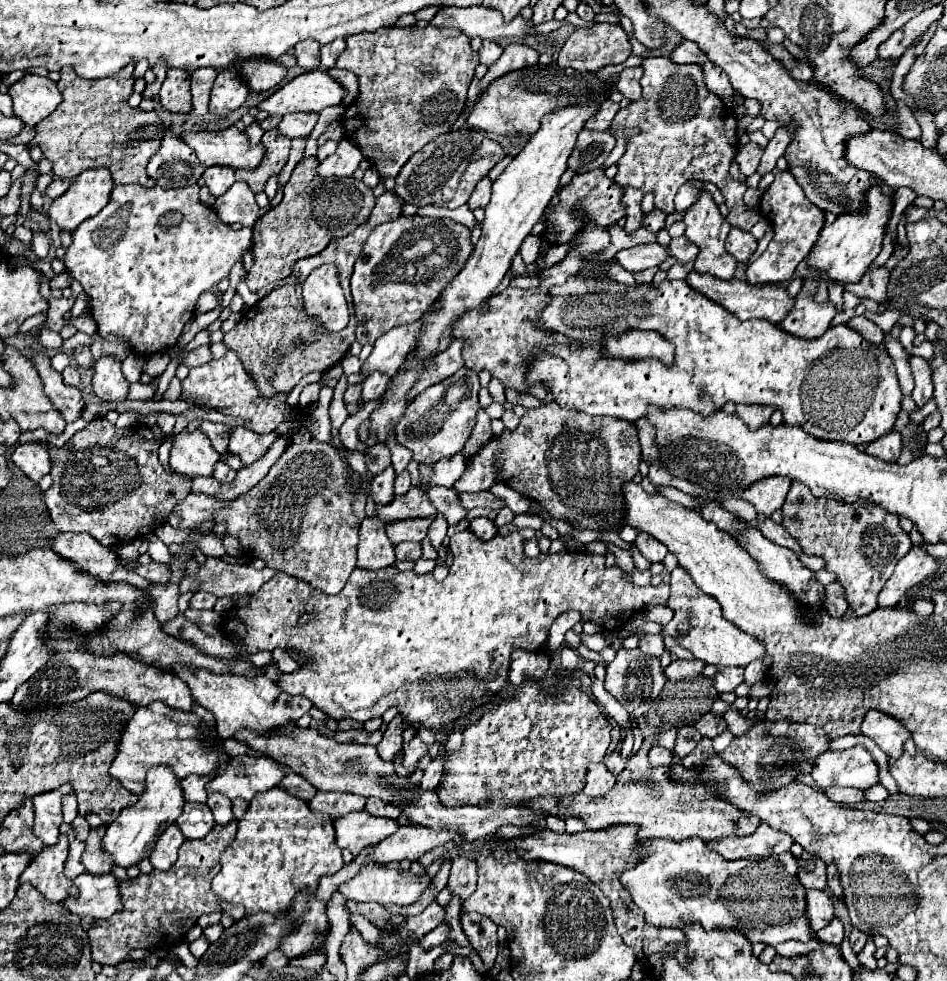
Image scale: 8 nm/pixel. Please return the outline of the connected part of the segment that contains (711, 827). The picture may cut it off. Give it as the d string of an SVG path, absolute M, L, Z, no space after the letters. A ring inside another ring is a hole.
M634 755L626 769L616 777L616 785L602 799L590 799L588 795L576 793L566 797L538 797L524 805L534 809L546 809L562 819L574 815L586 821L588 829L602 829L618 823L634 823L640 827L638 837L642 839L674 839L684 841L690 837L700 837L704 841L720 841L724 837L734 837L738 831L738 819L746 811L734 807L732 803L708 793L706 789L684 789L670 783L666 767L652 767L646 755Z

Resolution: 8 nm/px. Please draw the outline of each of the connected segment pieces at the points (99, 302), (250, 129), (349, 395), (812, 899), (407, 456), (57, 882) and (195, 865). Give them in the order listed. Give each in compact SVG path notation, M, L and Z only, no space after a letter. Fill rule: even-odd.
M196 183L180 189L116 185L108 205L98 215L82 221L72 233L72 239L74 241L64 255L64 265L92 297L90 313L98 323L98 333L124 335L138 353L150 355L176 345L184 325L194 315L198 297L204 291L212 291L222 279L226 279L234 263L240 261L242 253L252 245L252 229L236 231L222 223L212 207L200 203ZM166 211L182 213L180 225L168 231L158 225L158 217Z
M254 121L252 125L248 125L244 133L246 133L246 137L248 137L248 141L250 141L250 147L256 147L256 145L260 143L260 139L262 139L262 135L264 135L264 131L262 131L262 127L258 125L258 121Z
M356 383L356 385L350 385L344 393L344 403L348 407L348 413L356 413L358 411L358 399L360 399L360 391L362 391L362 385Z
M808 891L806 903L808 903L810 925L814 927L814 931L820 931L832 921L834 905L832 905L832 897L828 891Z
M390 437L390 443L386 443L386 445L388 445L390 453L392 453L392 465L396 467L396 473L400 473L402 469L406 469L408 461L412 459L410 449L406 449L404 445L400 445L394 437Z
M60 833L56 845L46 845L32 861L30 867L20 875L20 883L28 881L46 899L60 903L66 895L76 895L74 881L64 875L64 861L68 857L68 839Z
M236 821L216 825L204 839L186 839L178 849L178 861L170 871L140 873L134 879L118 881L118 891L124 909L110 919L96 919L90 929L92 959L100 965L118 965L134 949L170 949L182 943L190 927L196 925L200 915L220 911L218 899L210 887L212 877L220 871L220 853L230 845L236 835Z

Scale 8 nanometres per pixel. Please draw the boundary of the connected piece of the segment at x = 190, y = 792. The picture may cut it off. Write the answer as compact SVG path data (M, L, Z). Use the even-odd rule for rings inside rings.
M188 775L186 779L182 779L182 789L184 789L184 799L186 801L200 801L204 803L206 801L206 791L204 791L204 785L210 781L212 777L206 775L206 777L200 777L200 775Z

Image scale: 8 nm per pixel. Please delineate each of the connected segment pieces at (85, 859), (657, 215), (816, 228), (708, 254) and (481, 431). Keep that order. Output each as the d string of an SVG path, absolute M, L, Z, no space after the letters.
M96 827L90 831L86 839L86 849L82 853L82 863L90 875L106 875L112 871L112 857L108 851L102 847L102 837L104 837L106 827Z
M652 209L652 211L646 215L646 229L650 229L650 231L660 231L660 229L664 227L664 219L666 219L664 211Z
M788 171L776 173L772 185L764 191L764 195L760 199L760 211L772 223L774 237L772 237L768 249L754 263L748 265L748 269L746 269L748 283L764 285L764 283L790 281L796 265L810 253L810 249L814 247L814 243L820 235L820 229L824 227L824 211L806 199L803 189L792 177L792 173L788 173Z
M700 191L696 203L684 213L684 223L686 223L686 239L692 241L694 245L698 245L698 249L700 249L694 269L698 273L710 273L718 279L732 279L734 269L736 269L736 259L730 253L726 253L726 245L724 245L728 231L730 231L730 223L720 215L718 205L714 203L714 199L708 191Z
M480 407L480 409L478 409L476 427L474 427L470 439L466 441L466 447L462 449L462 453L464 453L466 457L474 455L474 451L478 451L478 447L490 439L490 435L492 435L492 431L490 431L490 421L492 421L492 419L486 415L486 409Z

